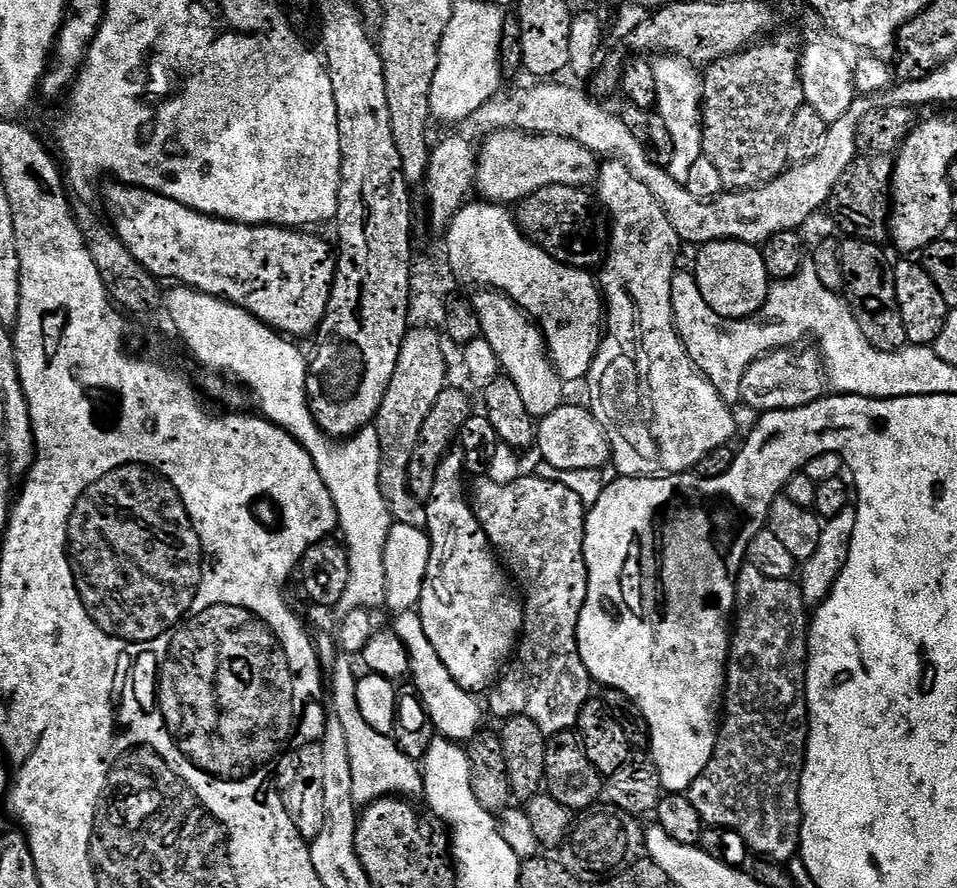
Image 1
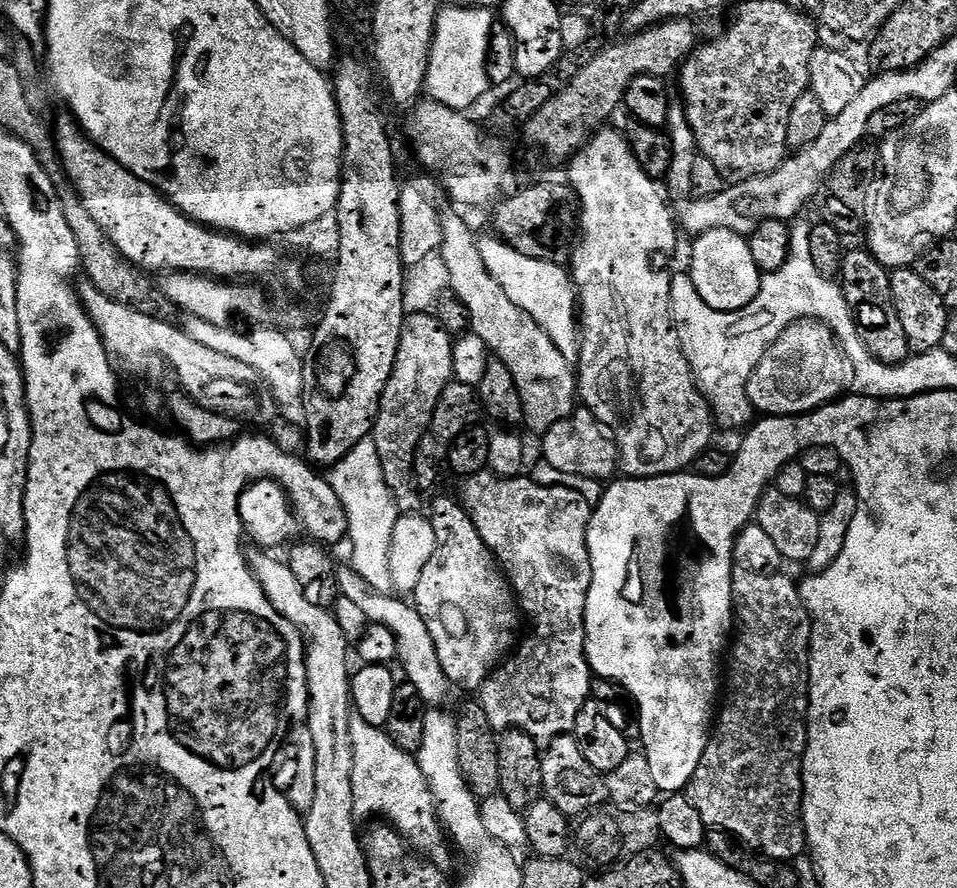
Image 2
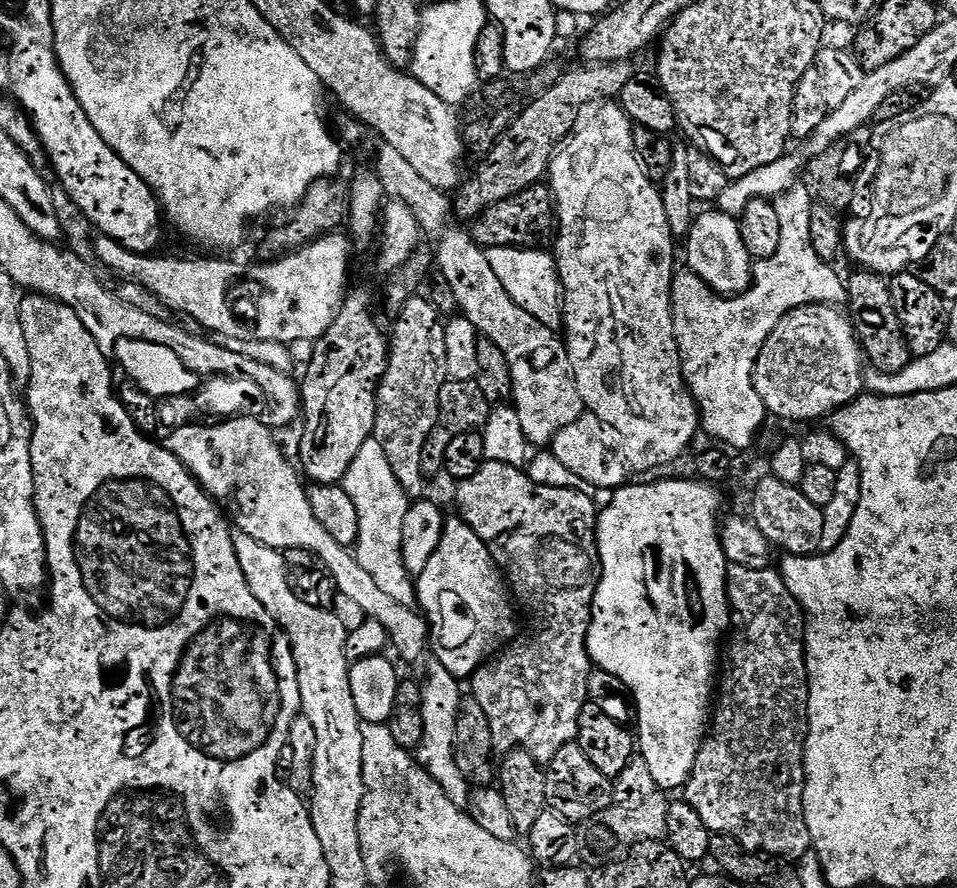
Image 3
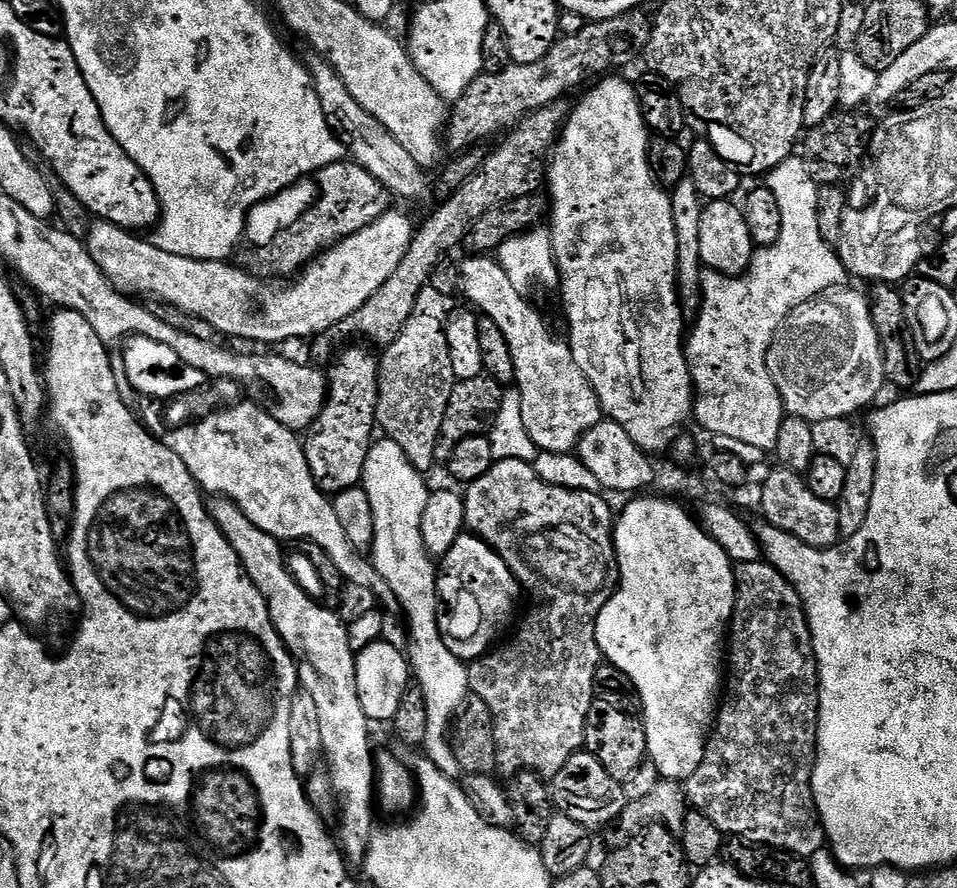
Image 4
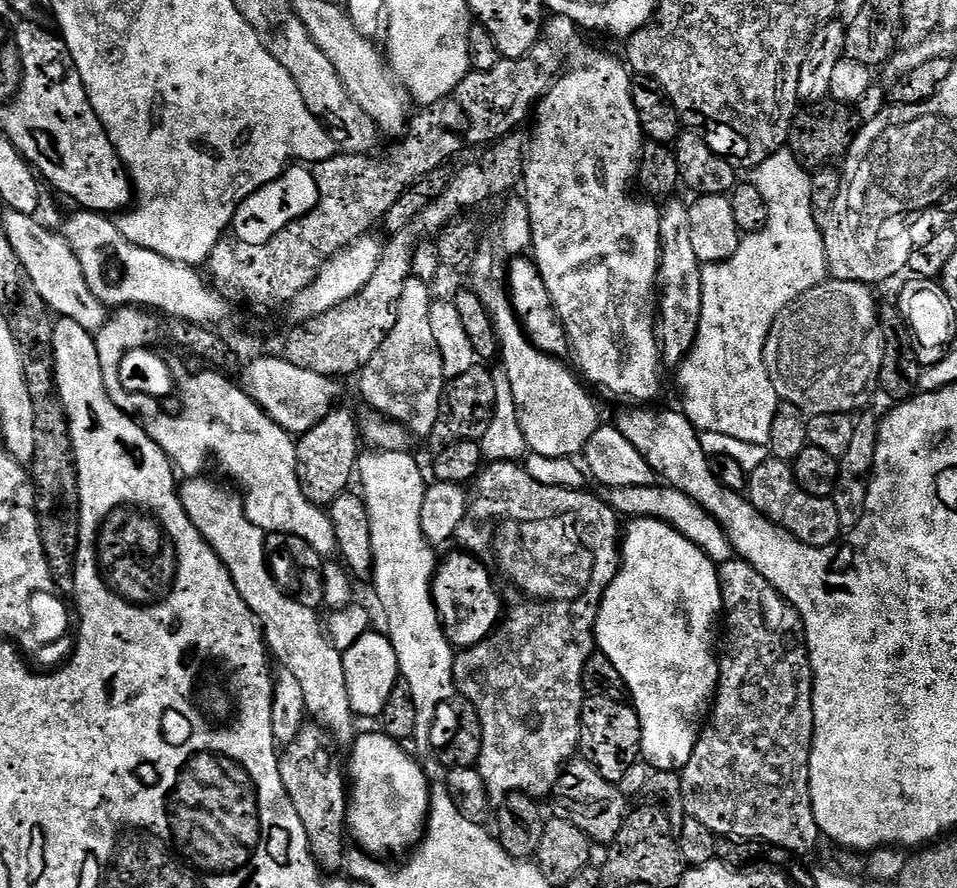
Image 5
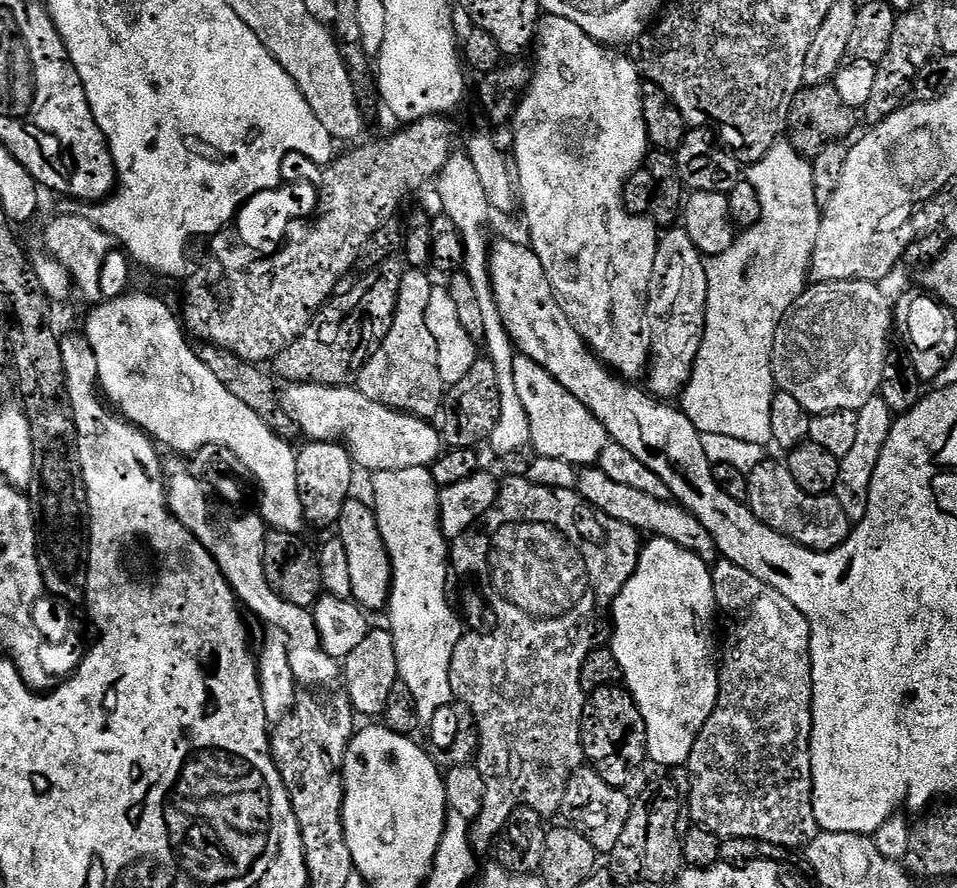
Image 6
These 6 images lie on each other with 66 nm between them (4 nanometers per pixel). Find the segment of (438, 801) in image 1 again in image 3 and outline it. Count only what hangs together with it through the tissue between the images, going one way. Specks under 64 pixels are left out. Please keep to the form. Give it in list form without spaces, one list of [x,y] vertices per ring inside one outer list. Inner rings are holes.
[[[433,667],[428,676],[428,685],[424,688],[424,701],[418,704],[424,729],[422,740],[418,745],[418,761],[430,775],[441,784],[442,790],[451,798],[453,803],[464,806],[469,803],[470,785],[462,776],[455,761],[456,723],[459,720],[459,708],[462,699],[460,692],[461,681],[451,676],[445,668]]]

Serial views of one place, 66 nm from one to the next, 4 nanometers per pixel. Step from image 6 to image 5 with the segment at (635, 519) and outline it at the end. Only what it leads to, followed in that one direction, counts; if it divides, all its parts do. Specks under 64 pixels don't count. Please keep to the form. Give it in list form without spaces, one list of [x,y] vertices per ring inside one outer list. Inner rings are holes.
[[[652,485],[650,487],[618,487],[607,491],[607,505],[617,515],[633,519],[660,520],[672,528],[677,529],[686,539],[693,541],[695,545],[712,560],[712,563],[719,566],[733,559],[734,551],[719,523],[703,509],[697,502],[680,490],[669,487]]]

